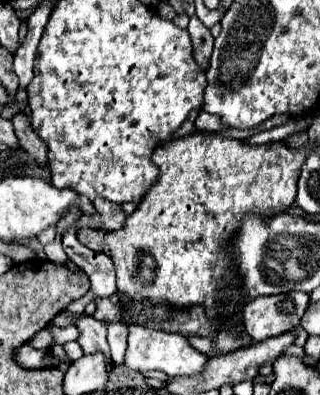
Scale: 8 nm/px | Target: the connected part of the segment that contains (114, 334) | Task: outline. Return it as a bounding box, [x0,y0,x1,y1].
[109,323,127,365]

